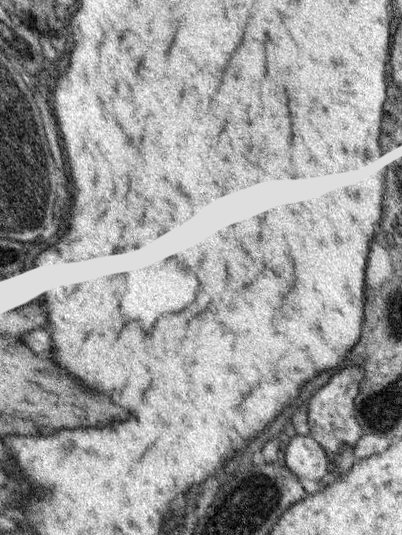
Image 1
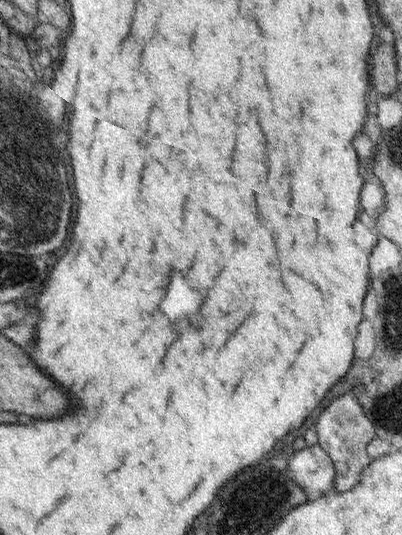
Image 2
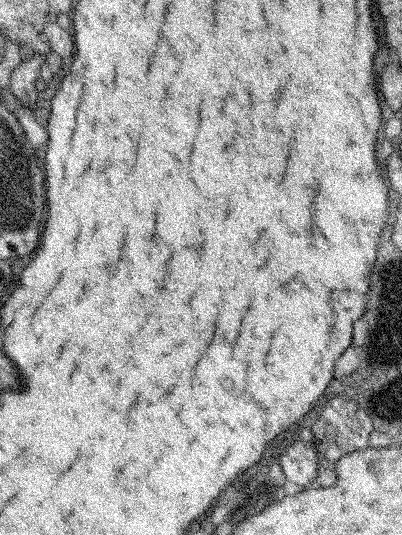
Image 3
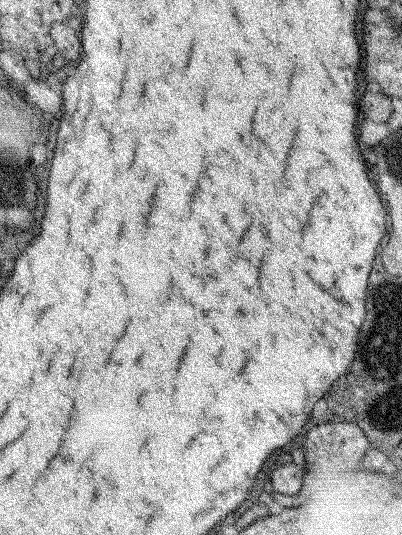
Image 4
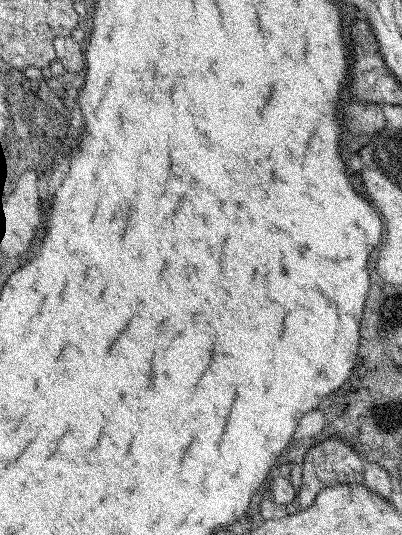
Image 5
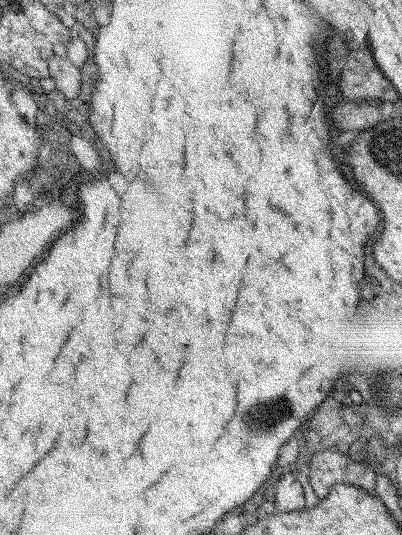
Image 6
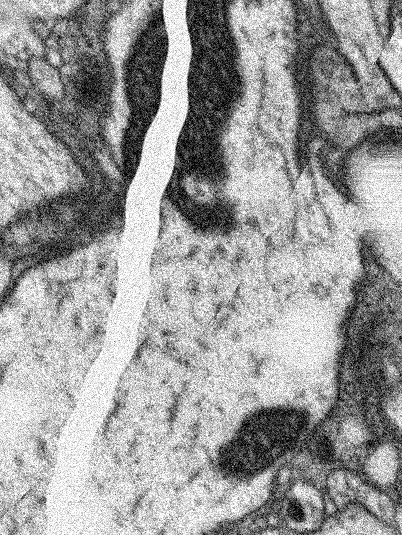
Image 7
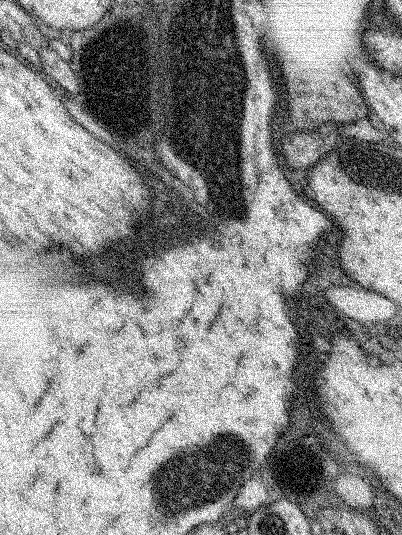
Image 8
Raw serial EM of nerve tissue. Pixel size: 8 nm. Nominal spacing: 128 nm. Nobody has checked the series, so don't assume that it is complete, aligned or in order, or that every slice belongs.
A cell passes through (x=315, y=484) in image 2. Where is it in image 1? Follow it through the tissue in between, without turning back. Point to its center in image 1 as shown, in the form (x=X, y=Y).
(x=305, y=456)

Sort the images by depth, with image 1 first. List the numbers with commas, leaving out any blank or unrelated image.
1, 2, 3, 4, 5, 6, 7, 8

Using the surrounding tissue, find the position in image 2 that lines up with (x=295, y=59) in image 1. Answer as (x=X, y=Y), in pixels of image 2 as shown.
(x=286, y=62)

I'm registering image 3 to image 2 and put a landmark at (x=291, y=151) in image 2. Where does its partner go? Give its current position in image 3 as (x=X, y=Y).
(x=310, y=149)

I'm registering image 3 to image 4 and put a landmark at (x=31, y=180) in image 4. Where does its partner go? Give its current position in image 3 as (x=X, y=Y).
(x=25, y=189)

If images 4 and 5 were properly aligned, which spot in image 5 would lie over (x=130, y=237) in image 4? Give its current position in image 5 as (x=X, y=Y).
(x=130, y=237)

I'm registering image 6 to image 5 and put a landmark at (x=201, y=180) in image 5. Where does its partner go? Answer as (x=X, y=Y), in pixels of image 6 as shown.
(x=195, y=192)

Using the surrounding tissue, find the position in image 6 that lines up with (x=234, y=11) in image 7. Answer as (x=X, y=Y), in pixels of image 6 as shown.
(x=227, y=10)

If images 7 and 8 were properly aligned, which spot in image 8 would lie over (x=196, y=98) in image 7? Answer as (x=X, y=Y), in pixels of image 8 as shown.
(x=193, y=85)

